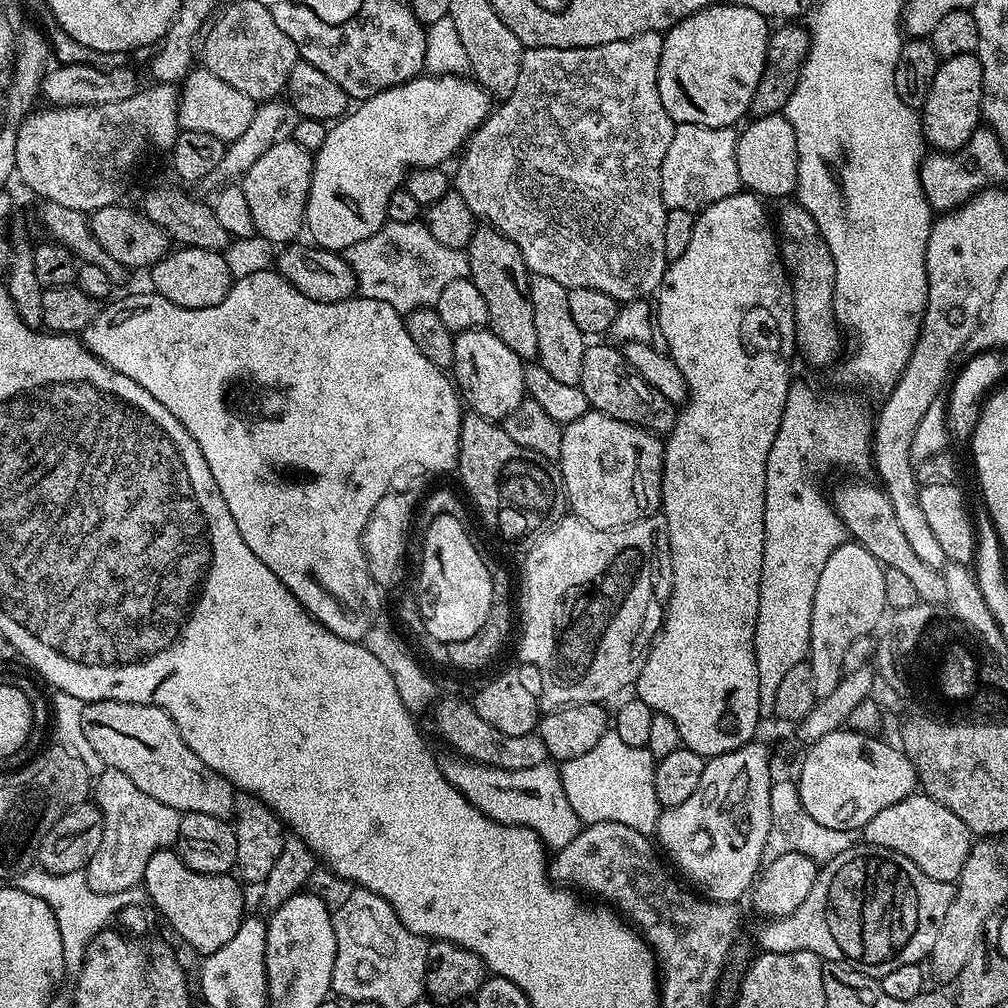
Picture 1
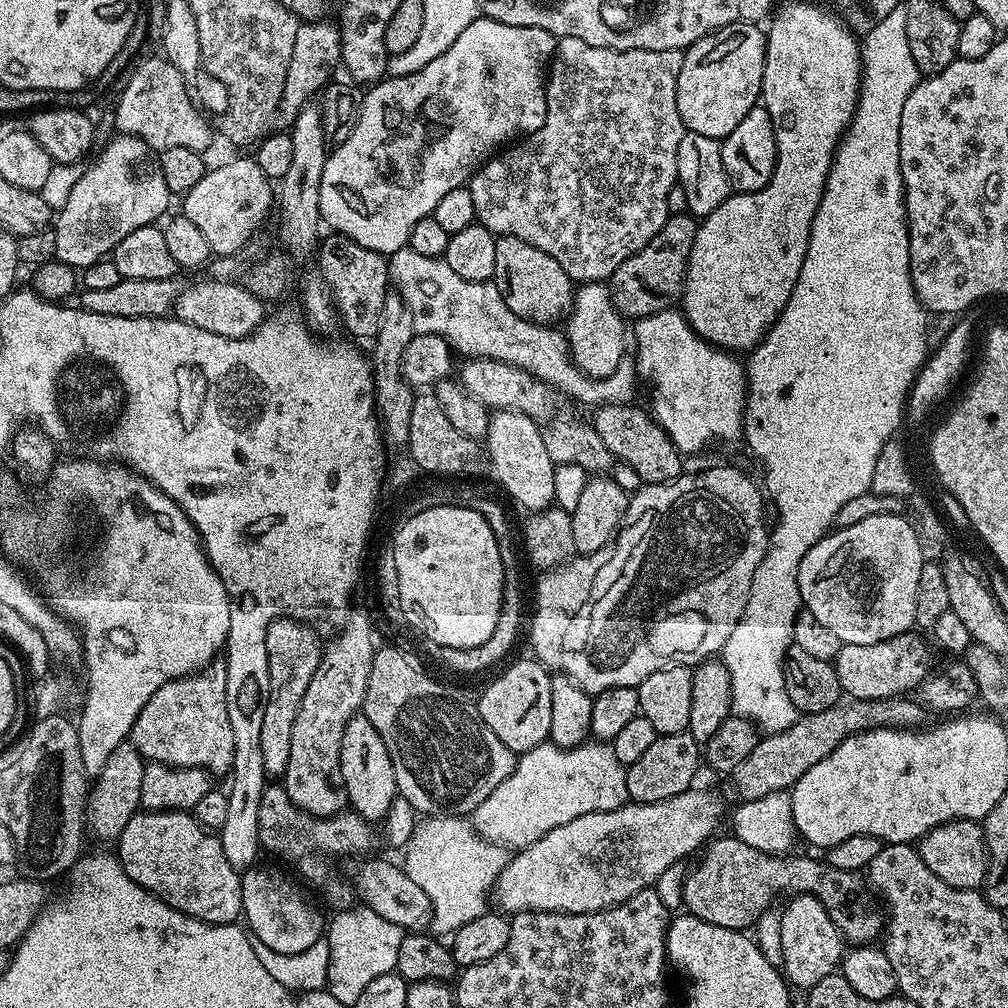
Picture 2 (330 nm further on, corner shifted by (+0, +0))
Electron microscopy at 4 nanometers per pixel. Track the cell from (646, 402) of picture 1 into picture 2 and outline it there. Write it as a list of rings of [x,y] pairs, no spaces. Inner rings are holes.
[[[601,404],[595,409],[596,417],[590,420],[591,427],[595,428],[598,438],[606,445],[606,450],[619,463],[628,464],[634,474],[644,484],[665,484],[677,480],[685,471],[682,454],[670,442],[666,430],[658,426],[647,411],[630,404]]]

